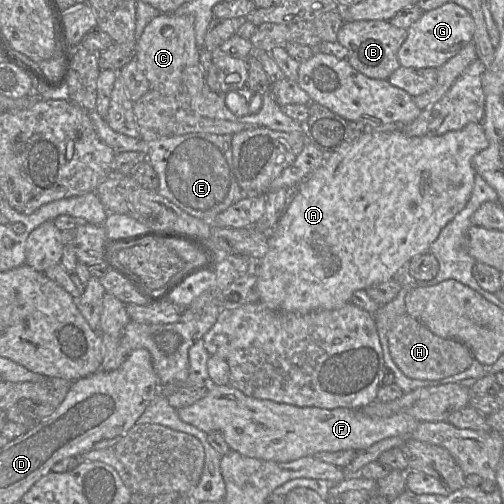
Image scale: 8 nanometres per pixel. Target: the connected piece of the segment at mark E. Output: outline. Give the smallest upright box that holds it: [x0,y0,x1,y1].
[88,110,246,223]

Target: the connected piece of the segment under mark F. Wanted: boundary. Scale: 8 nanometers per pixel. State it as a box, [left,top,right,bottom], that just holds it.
[177,385,420,462]

